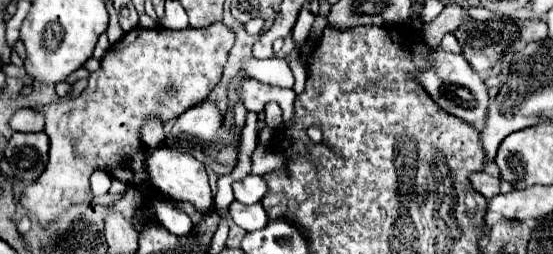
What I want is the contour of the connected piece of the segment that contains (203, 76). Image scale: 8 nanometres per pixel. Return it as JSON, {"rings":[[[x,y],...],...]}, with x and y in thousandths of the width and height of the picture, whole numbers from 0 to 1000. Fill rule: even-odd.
{"rings":[[[405,91],[333,122],[246,106],[224,130],[188,217],[184,264],[163,287],[159,343],[145,382],[65,429],[83,461],[80,524],[90,539],[90,634],[80,681],[43,744],[40,815],[69,854],[72,878],[87,886],[123,815],[165,799],[163,689],[170,673],[188,665],[203,697],[239,720],[239,642],[246,634],[246,736],[260,760],[264,791],[257,807],[257,854],[250,870],[239,862],[239,886],[257,917],[260,886],[282,878],[275,799],[304,776],[271,713],[253,508],[268,469],[289,469],[300,492],[347,413],[369,398],[398,319],[423,161],[427,138]],[[213,650],[228,650],[235,681],[224,697],[224,681],[210,673]]]}

